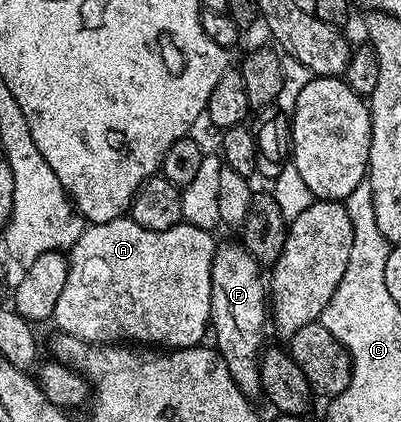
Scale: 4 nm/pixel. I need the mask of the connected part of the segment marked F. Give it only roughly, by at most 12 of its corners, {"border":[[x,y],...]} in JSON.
{"border":[[238,240],[216,244],[211,324],[225,367],[260,396],[269,289]]}

